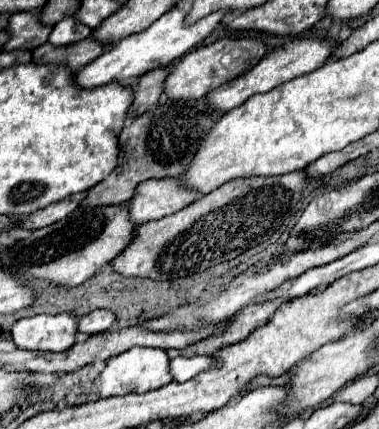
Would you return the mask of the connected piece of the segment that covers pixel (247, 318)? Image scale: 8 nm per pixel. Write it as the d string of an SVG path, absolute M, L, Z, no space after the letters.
M278 297L272 301L264 301L264 303L254 303L248 305L244 311L240 311L238 315L232 317L232 327L228 327L228 331L220 333L220 335L212 335L212 339L202 339L200 343L186 347L184 351L166 351L170 359L174 357L194 357L194 355L214 355L220 347L232 345L232 343L240 343L242 339L246 339L254 329L264 327L268 323L268 319L274 315L274 311L286 303L290 303L292 299L288 297Z

